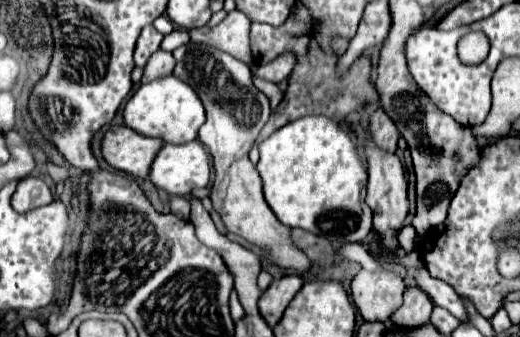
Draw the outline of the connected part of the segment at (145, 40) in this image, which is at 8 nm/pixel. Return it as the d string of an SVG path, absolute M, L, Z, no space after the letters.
M149 24L147 28L143 28L143 32L141 32L139 40L137 40L137 48L135 48L135 64L137 66L145 66L147 60L149 60L149 56L159 50L161 40L163 40L163 34L159 34L153 28L153 24Z

